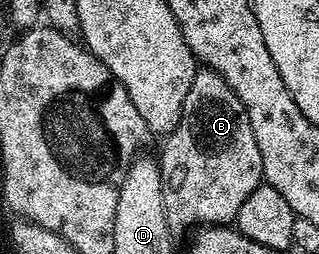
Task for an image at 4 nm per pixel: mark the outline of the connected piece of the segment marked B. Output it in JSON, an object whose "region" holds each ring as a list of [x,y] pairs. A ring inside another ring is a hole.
{"region":[[[207,67],[197,68],[194,83],[186,91],[186,103],[182,103],[182,115],[178,127],[163,138],[164,150],[158,153],[160,178],[162,179],[162,203],[166,207],[166,223],[174,235],[187,234],[197,227],[209,225],[231,226],[235,222],[242,203],[246,203],[250,191],[264,181],[262,151],[258,151],[258,139],[250,127],[250,119],[234,91],[222,79],[222,75]]]}

